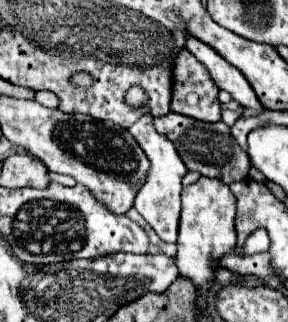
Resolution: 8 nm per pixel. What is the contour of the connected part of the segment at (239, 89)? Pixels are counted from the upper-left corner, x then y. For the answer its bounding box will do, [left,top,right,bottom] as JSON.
[185,37,263,111]

